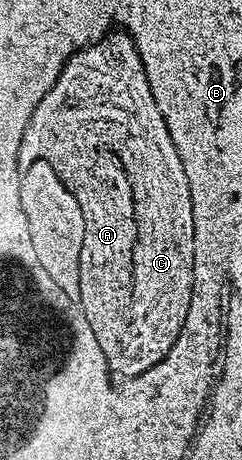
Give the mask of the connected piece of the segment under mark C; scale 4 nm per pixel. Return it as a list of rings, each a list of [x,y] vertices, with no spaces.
[[[107,31],[105,36],[87,43],[79,52],[74,52],[68,57],[66,64],[63,65],[60,74],[56,78],[56,82],[52,86],[52,90],[48,90],[48,94],[44,94],[44,98],[36,106],[36,110],[30,113],[30,121],[28,122],[28,126],[25,127],[18,146],[18,159],[21,163],[27,164],[34,160],[39,160],[42,154],[50,154],[54,150],[60,152],[60,154],[64,154],[62,148],[66,148],[66,144],[70,144],[70,136],[75,136],[76,134],[86,136],[86,140],[106,140],[106,144],[110,144],[111,148],[119,148],[119,164],[126,171],[126,177],[131,186],[132,202],[134,203],[134,225],[136,226],[136,234],[138,235],[138,241],[134,243],[134,253],[137,259],[135,274],[138,316],[136,317],[136,323],[134,323],[134,332],[130,332],[130,336],[126,336],[126,340],[114,340],[114,344],[110,344],[110,352],[102,352],[106,367],[111,372],[111,375],[118,376],[121,379],[130,379],[134,376],[139,376],[144,370],[155,368],[166,357],[168,350],[172,350],[172,346],[176,342],[176,338],[188,318],[188,306],[192,302],[192,282],[194,281],[194,275],[192,274],[192,254],[194,253],[192,250],[192,238],[194,237],[194,227],[192,226],[192,200],[190,198],[190,191],[188,190],[188,180],[184,174],[184,164],[180,162],[180,154],[176,154],[176,146],[172,142],[170,131],[160,114],[160,108],[156,106],[156,100],[152,98],[150,83],[146,78],[146,71],[142,66],[138,47],[134,45],[134,39],[131,38],[129,31]]]

